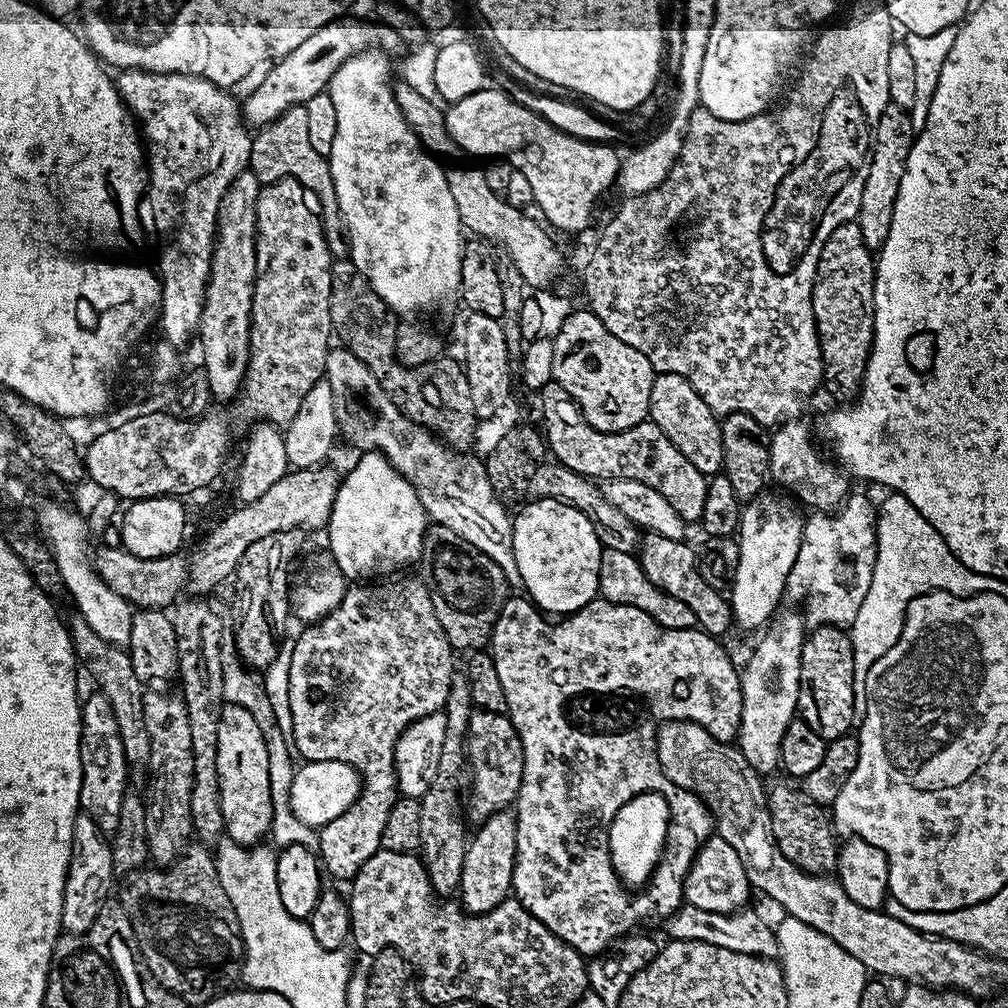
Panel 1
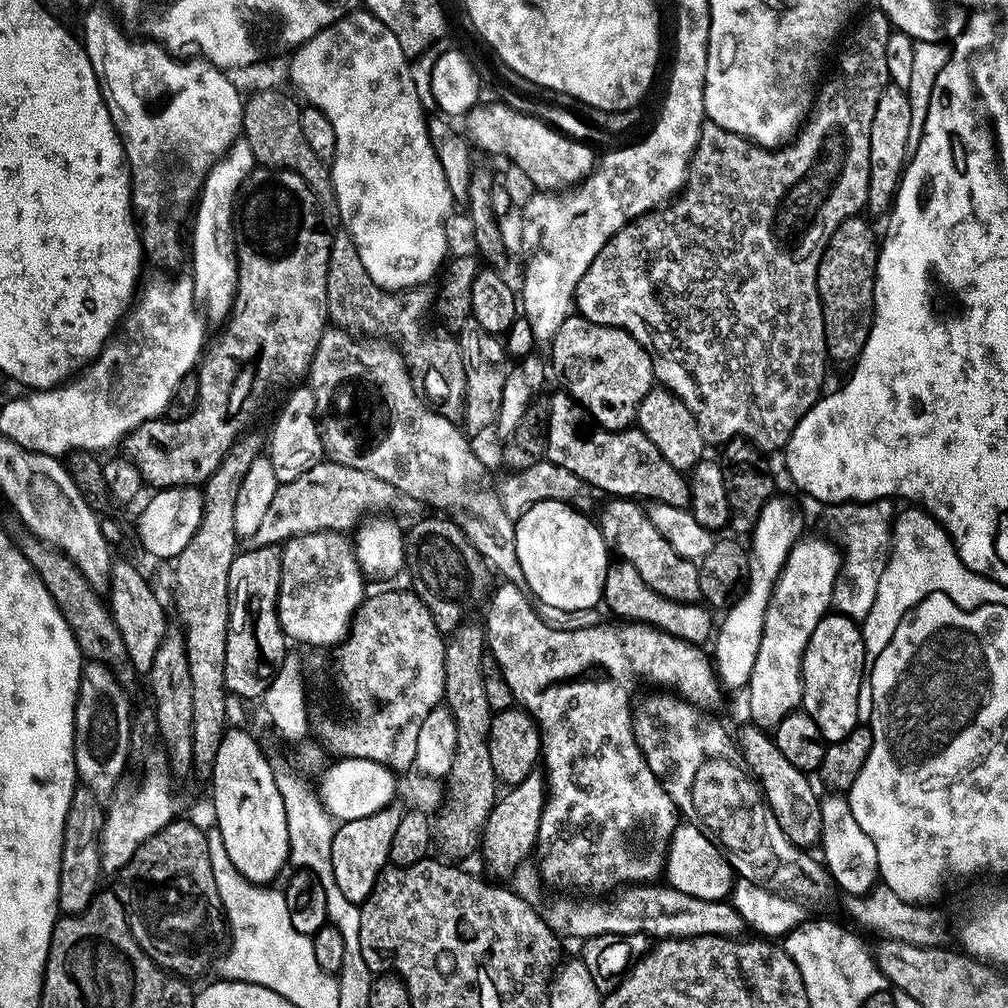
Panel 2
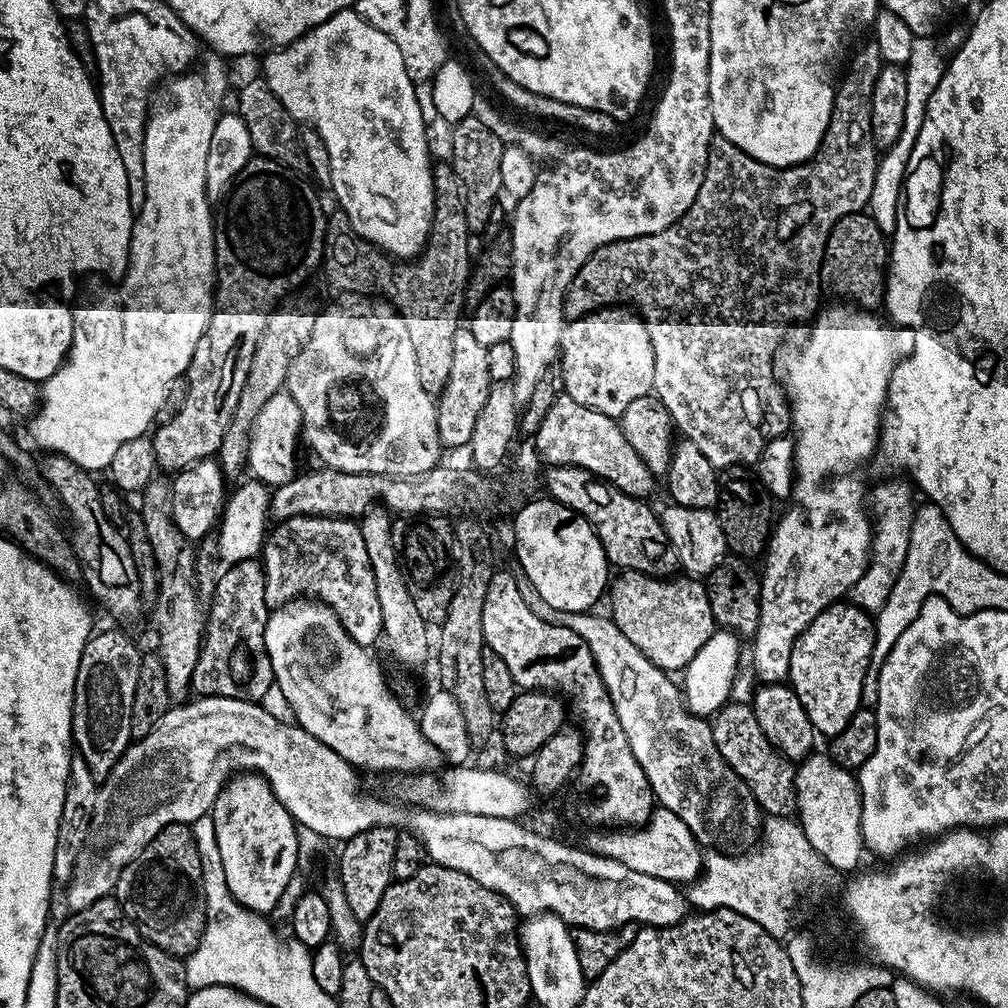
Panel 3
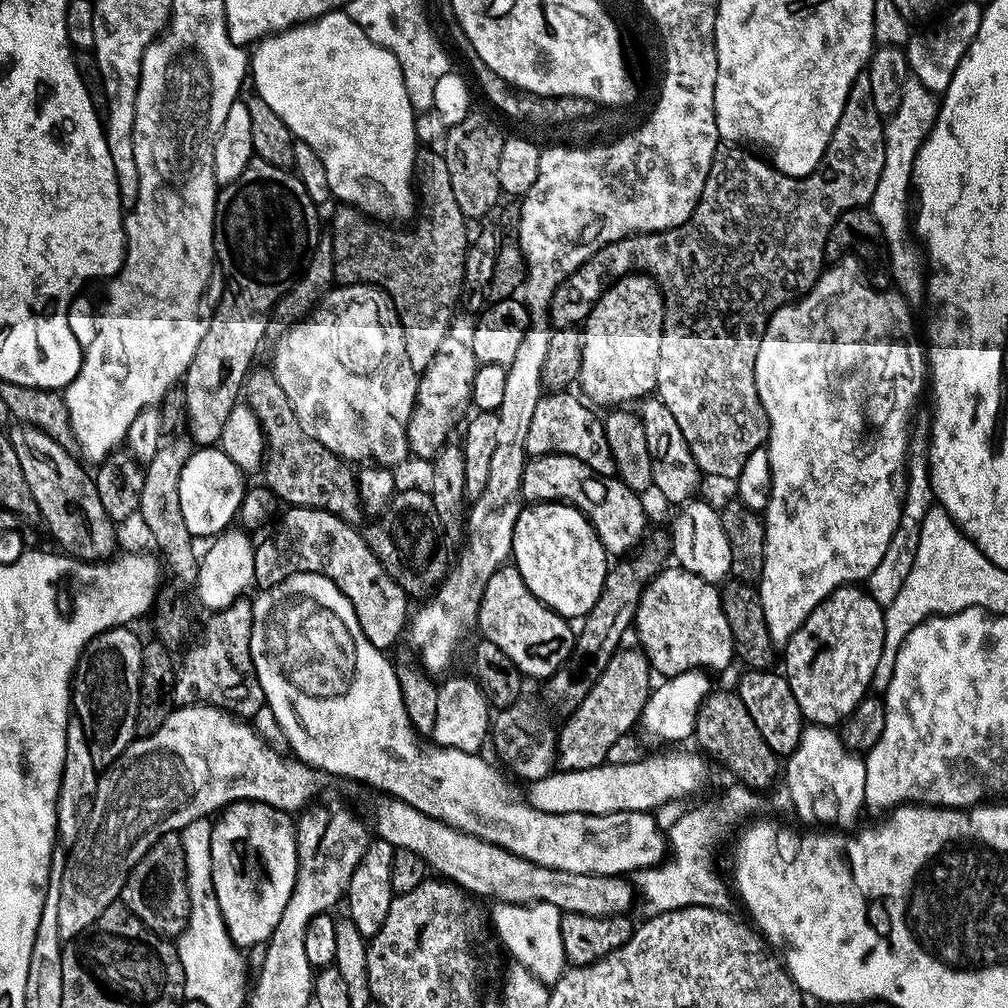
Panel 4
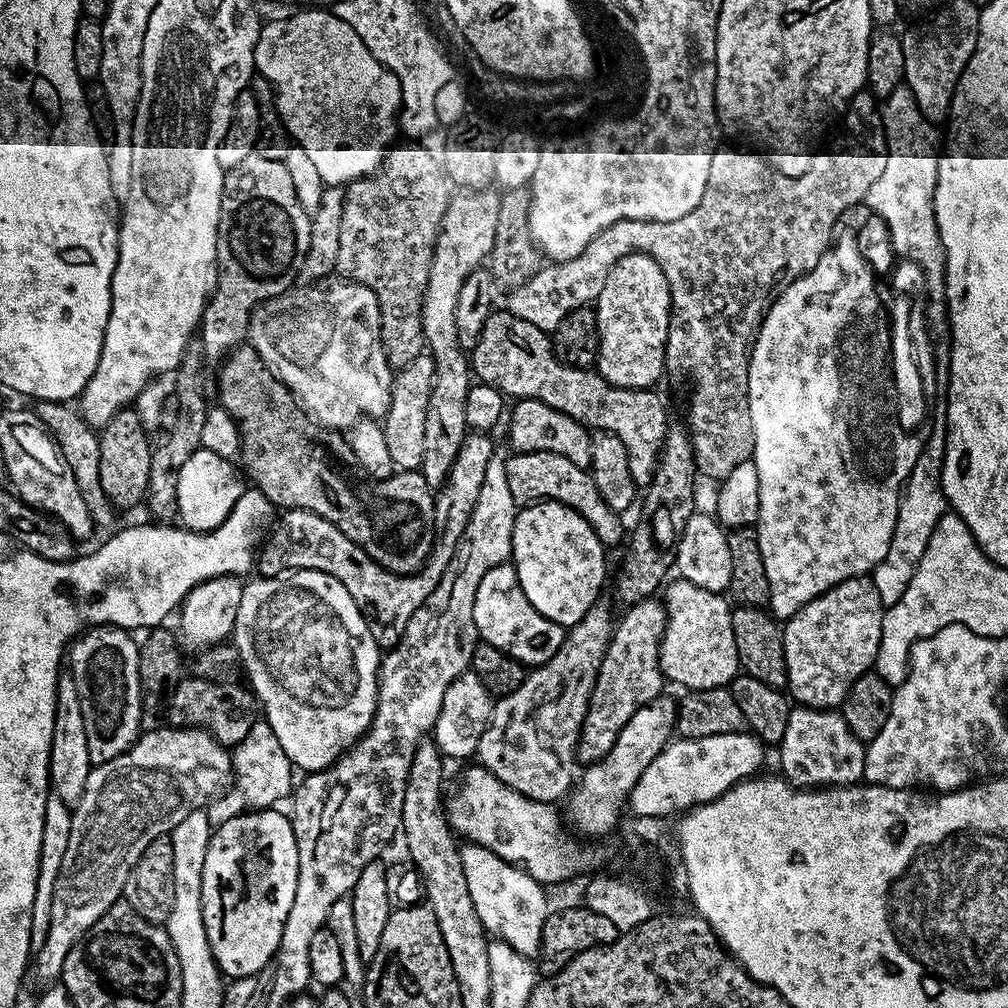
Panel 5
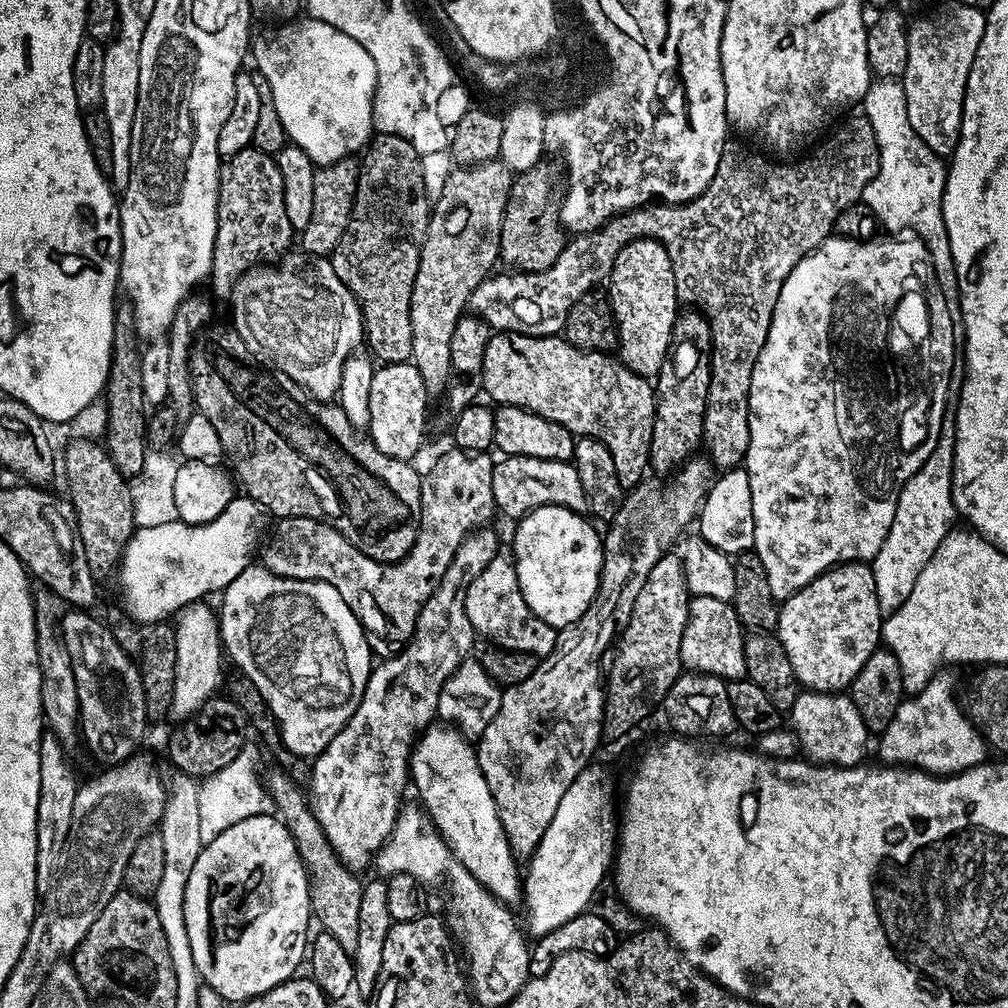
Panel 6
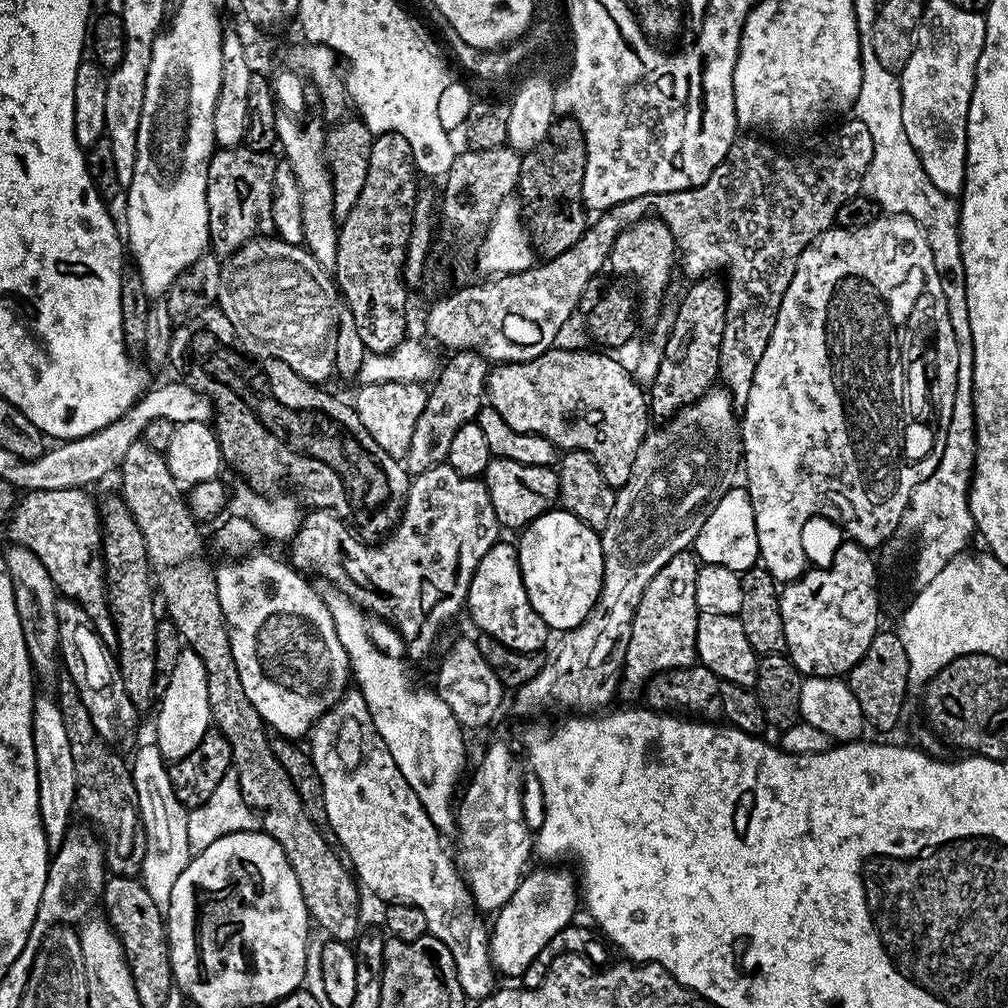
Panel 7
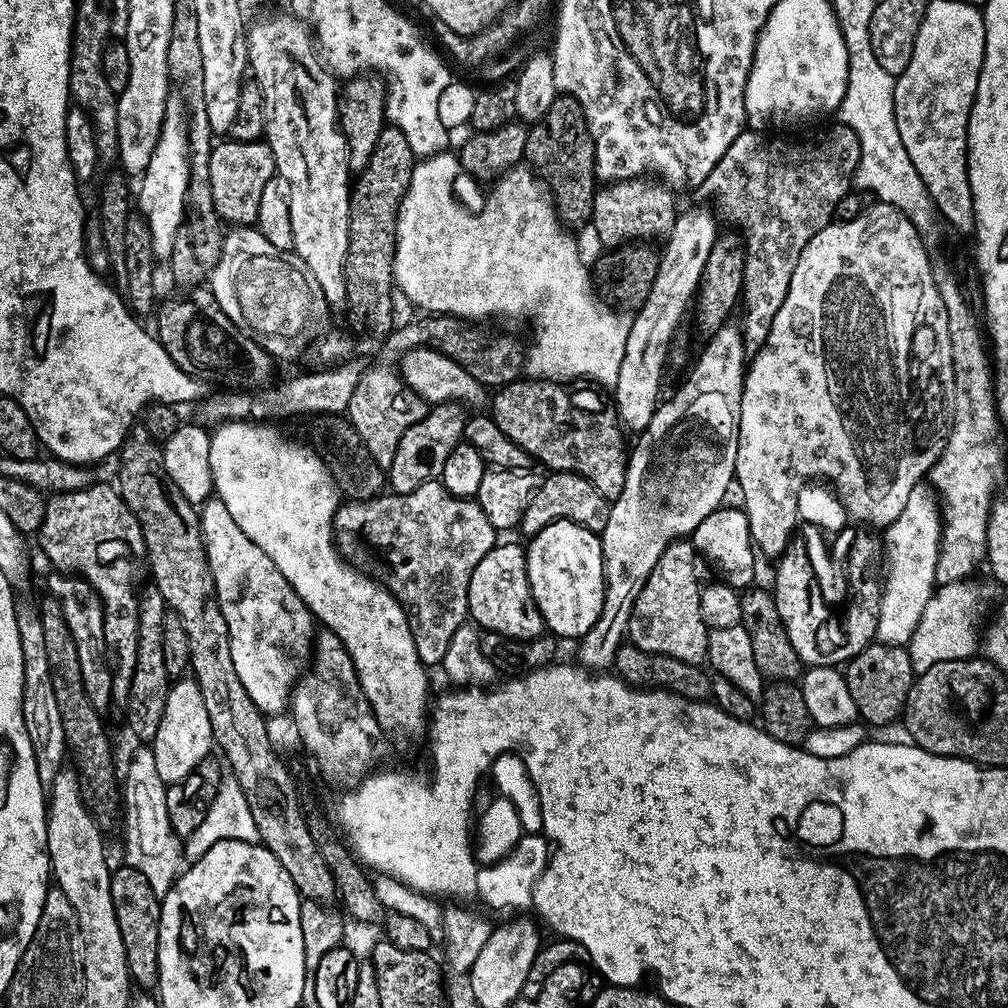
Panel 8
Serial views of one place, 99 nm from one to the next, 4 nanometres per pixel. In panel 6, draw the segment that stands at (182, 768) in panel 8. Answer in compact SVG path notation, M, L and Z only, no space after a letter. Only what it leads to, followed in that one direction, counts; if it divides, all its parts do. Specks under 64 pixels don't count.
M207 603L189 604L179 613L175 621L176 629L176 672L173 678L173 694L169 713L178 720L189 719L197 709L211 699L220 680L220 664L224 659L224 647L220 638L220 622L215 611L207 608Z

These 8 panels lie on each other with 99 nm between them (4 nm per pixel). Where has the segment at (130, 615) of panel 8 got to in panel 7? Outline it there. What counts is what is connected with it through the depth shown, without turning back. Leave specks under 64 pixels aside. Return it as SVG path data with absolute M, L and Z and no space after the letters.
M83 487L25 491L19 497L7 525L8 536L13 545L26 547L39 558L61 597L71 598L82 606L90 618L98 638L107 648L115 650L118 634L108 609L108 597L104 591L104 557L100 509L97 501L91 500Z

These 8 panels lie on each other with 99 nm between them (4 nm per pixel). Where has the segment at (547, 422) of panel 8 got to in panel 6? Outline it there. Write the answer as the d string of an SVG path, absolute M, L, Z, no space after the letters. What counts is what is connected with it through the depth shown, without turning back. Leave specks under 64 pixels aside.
M493 331L482 358L482 378L489 401L518 406L558 422L558 426L566 426L577 438L589 436L602 441L614 458L624 489L631 490L645 479L644 471L650 468L648 451L656 393L645 377L634 374L609 353L583 352L559 335Z

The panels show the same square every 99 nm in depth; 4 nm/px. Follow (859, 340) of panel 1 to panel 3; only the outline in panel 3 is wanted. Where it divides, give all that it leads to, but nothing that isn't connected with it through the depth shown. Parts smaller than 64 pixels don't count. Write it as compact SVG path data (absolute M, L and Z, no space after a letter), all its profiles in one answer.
M867 211L846 214L832 227L826 238L824 257L820 263L820 283L825 293L841 296L841 301L851 302L861 310L876 310L883 305L886 273L890 263L890 244L886 234L876 225L876 220Z

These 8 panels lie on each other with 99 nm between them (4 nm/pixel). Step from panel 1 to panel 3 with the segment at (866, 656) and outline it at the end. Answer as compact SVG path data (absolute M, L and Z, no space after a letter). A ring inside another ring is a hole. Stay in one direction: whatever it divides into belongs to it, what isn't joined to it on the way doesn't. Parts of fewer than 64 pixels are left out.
M931 502L921 503L914 514L914 522L910 526L910 550L906 550L906 562L902 566L902 574L898 574L898 582L894 582L890 590L890 602L892 602L892 616L888 622L890 628L884 628L884 620L882 620L882 628L876 628L872 661L868 667L869 677L876 677L882 670L882 662L886 662L890 650L894 650L894 642L902 638L903 625L908 622L906 610L910 608L896 606L896 602L918 604L928 592L928 582L918 582L918 578L924 580L924 576L936 578L938 582L936 586L932 586L932 590L936 588L943 592L943 595L952 596L956 604L964 604L964 600L968 600L968 604L988 604L988 565L976 556L971 556L964 549L958 534L954 534L946 514L942 514L940 507ZM914 580L916 586L912 586Z

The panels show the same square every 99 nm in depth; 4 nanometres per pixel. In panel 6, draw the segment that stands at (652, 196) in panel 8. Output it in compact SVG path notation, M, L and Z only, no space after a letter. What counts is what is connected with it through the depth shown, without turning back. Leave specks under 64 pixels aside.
M656 240L630 242L618 254L607 284L606 295L612 301L612 316L616 320L619 363L634 374L655 378L673 343L672 327L678 315L670 254Z

